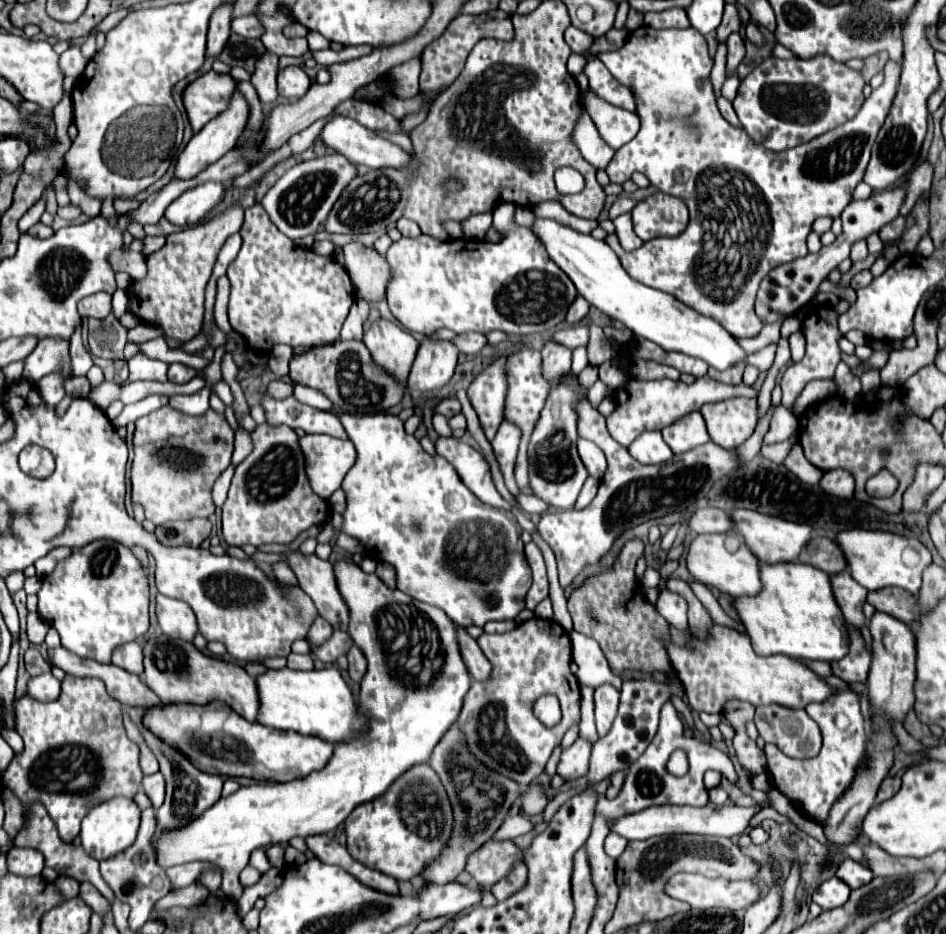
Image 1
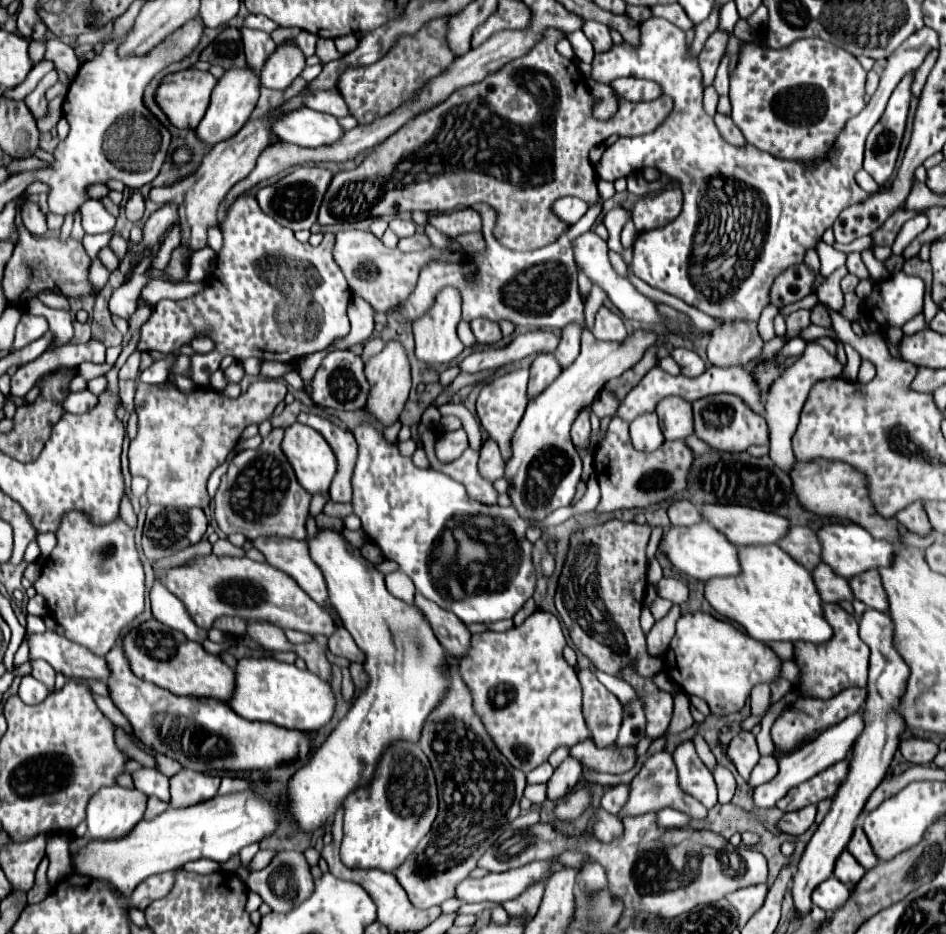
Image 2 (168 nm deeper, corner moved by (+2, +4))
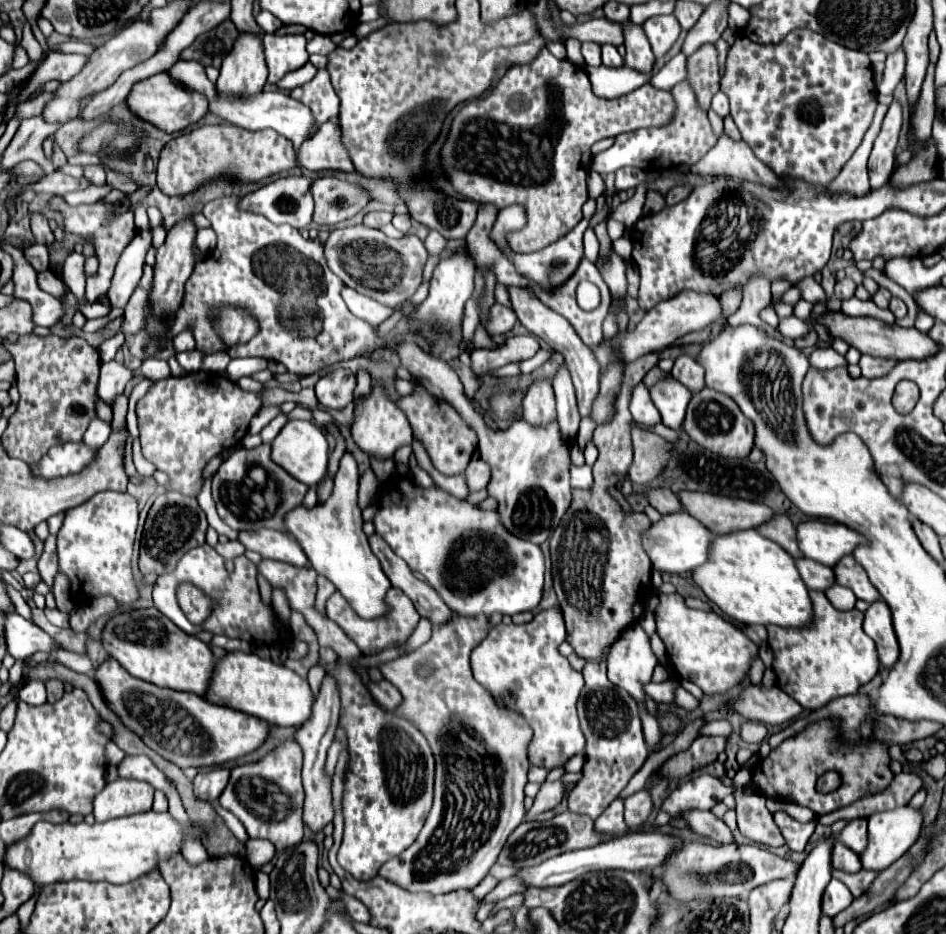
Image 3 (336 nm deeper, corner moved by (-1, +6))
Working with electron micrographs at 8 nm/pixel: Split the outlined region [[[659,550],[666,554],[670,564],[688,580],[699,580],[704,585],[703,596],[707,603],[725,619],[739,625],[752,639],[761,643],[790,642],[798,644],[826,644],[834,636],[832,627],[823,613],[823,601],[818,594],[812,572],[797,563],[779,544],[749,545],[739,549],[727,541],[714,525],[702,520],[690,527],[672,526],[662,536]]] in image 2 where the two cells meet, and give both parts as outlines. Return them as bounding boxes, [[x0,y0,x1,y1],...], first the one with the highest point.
[[659,520,740,584],[703,544,834,644]]

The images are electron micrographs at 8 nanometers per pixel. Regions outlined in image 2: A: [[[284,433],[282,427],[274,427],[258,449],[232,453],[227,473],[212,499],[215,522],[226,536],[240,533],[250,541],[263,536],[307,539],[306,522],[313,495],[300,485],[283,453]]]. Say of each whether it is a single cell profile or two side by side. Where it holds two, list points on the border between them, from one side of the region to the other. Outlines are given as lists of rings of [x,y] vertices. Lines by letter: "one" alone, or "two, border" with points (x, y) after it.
A: one

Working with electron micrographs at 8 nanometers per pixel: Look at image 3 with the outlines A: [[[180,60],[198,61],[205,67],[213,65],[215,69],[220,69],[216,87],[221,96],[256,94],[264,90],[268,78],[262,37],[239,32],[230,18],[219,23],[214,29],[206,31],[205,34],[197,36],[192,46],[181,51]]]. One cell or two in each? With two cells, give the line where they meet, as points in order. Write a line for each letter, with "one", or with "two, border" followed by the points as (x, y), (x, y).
A: two, border (239, 32), (231, 49), (222, 59), (220, 68)

